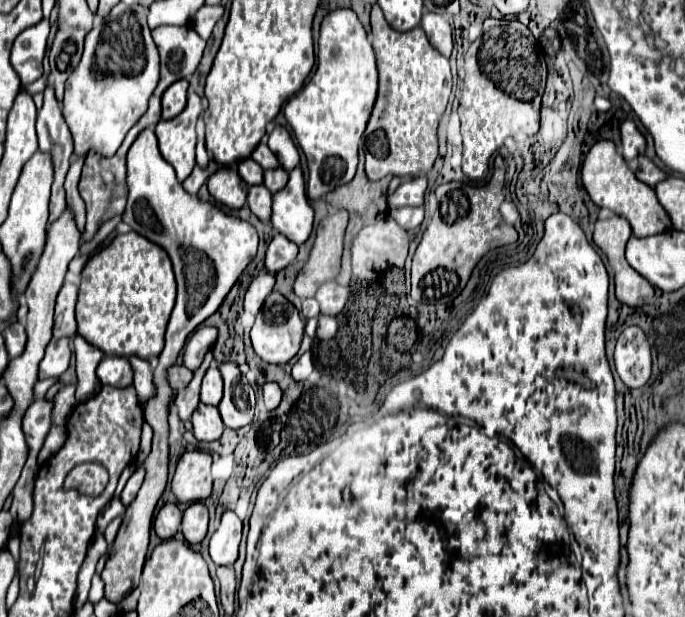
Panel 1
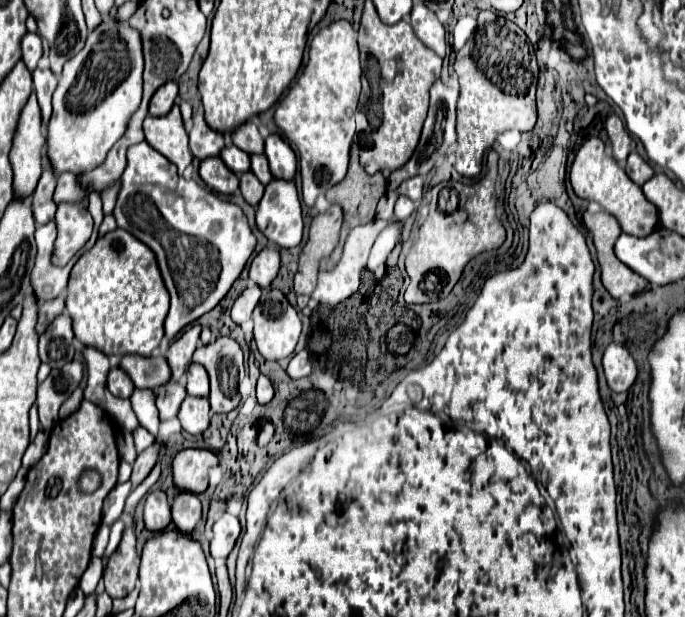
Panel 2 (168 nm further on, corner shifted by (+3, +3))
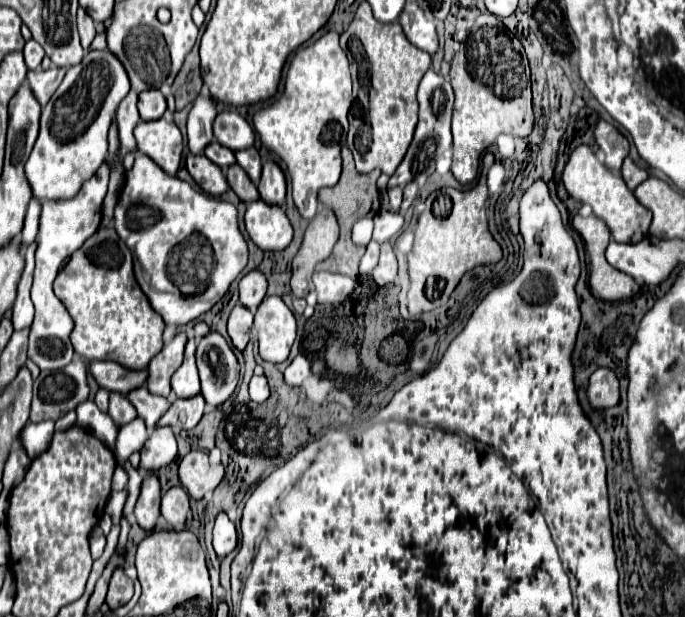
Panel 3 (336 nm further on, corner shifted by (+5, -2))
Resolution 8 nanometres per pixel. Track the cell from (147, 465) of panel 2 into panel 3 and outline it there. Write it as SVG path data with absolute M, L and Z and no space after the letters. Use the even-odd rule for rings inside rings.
M158 427L142 447L140 471L158 471L176 459L176 437L170 427Z

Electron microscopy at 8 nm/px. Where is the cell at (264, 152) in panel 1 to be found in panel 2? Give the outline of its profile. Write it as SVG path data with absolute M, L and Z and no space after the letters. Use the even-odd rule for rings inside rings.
M254 122L240 126L238 130L234 130L230 134L230 138L232 138L234 146L244 150L246 154L264 154L264 140Z

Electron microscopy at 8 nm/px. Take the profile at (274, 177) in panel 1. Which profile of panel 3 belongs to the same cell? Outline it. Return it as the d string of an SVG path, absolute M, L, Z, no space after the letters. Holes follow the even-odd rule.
M248 147L248 149L236 151L234 157L236 157L236 163L248 173L248 177L254 183L258 183L260 181L260 169L262 169L262 165L260 165L260 155L258 155L256 147Z

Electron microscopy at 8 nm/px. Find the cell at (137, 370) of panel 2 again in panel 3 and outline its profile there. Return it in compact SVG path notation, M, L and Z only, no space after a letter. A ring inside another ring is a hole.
M92 361L88 371L102 389L122 395L146 383L146 371L130 371L114 361Z

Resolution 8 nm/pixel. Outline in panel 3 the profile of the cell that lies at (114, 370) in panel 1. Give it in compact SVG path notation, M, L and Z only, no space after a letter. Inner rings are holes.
M110 393L110 411L108 411L108 415L114 419L114 423L118 427L124 427L126 423L136 419L136 409L132 407L132 403L126 401L124 395Z

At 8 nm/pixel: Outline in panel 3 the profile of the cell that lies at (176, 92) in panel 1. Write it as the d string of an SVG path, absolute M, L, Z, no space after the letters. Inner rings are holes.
M158 89L144 91L138 97L138 111L140 111L140 117L144 121L160 119L164 115L164 111L166 111L166 99L164 99L164 95Z

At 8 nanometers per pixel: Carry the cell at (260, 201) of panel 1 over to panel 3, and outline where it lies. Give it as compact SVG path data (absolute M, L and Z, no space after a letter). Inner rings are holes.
M236 163L228 167L226 179L228 179L230 189L232 189L244 203L250 203L250 201L260 199L256 185L250 181L250 177L246 175L246 171L242 171L242 167L238 167Z

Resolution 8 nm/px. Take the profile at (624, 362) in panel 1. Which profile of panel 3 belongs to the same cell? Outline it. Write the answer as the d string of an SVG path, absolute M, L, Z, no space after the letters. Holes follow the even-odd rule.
M602 367L598 371L592 373L588 389L586 389L586 397L592 409L608 409L618 405L620 401L620 393L618 393L618 377L614 371Z

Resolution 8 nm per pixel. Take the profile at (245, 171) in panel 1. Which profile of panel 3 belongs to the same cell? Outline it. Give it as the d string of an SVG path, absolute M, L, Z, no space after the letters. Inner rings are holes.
M218 141L210 143L210 147L206 147L204 155L206 155L206 157L212 161L212 163L216 163L220 169L226 169L226 167L230 167L232 163L236 163L234 153L232 153L228 147L220 145Z

